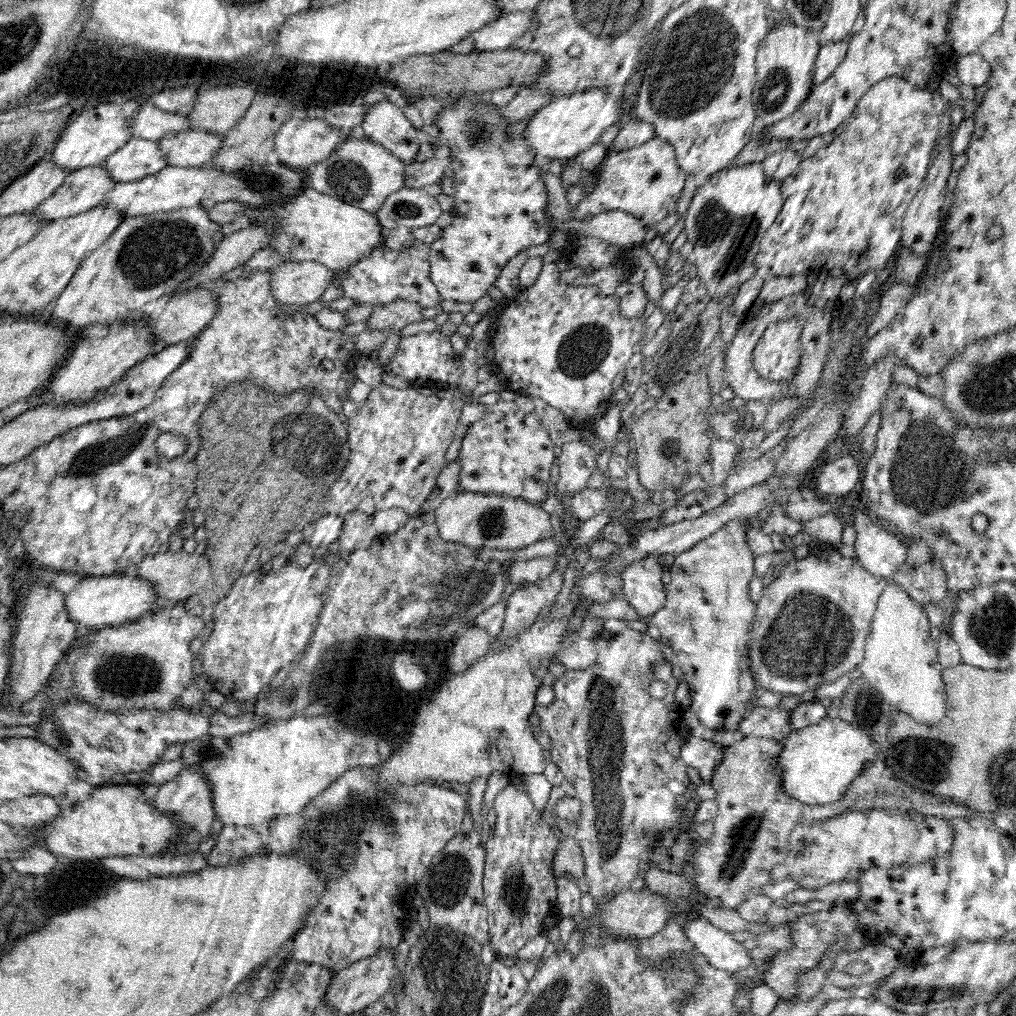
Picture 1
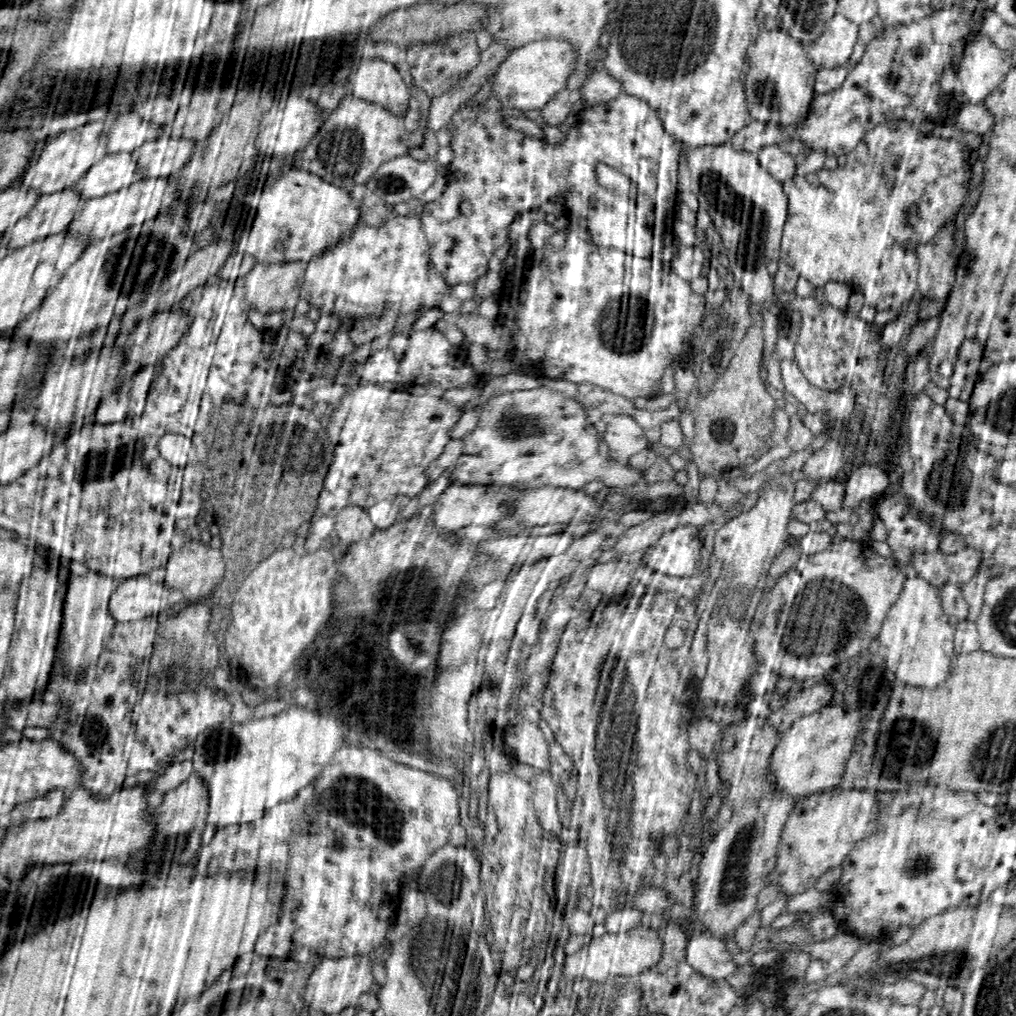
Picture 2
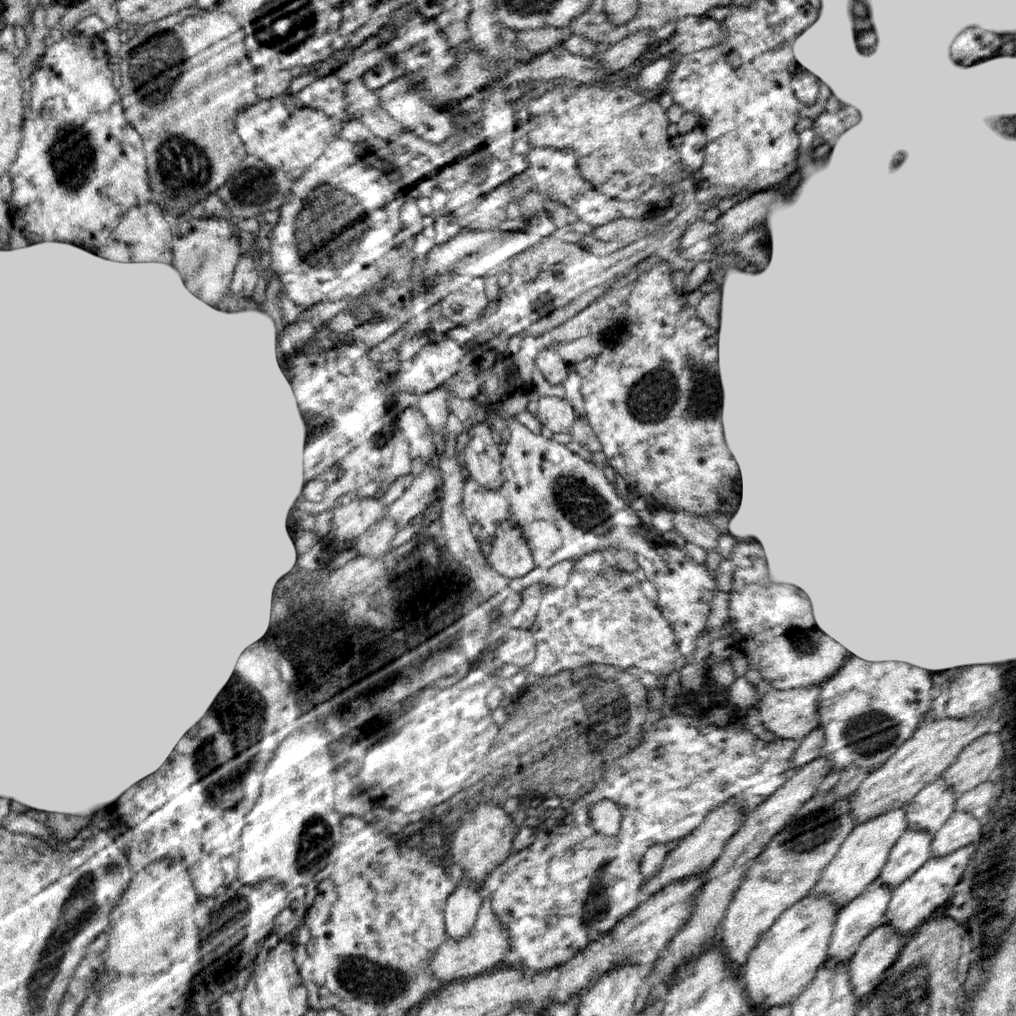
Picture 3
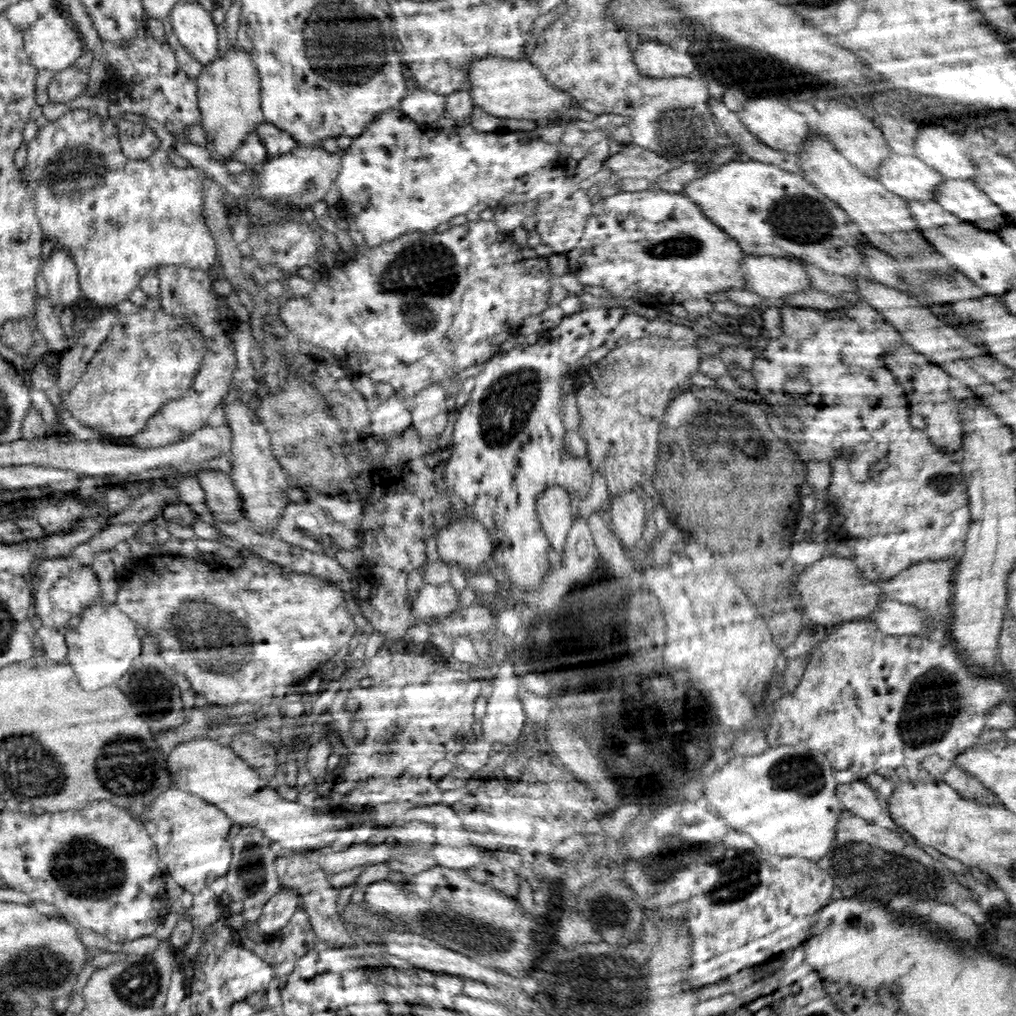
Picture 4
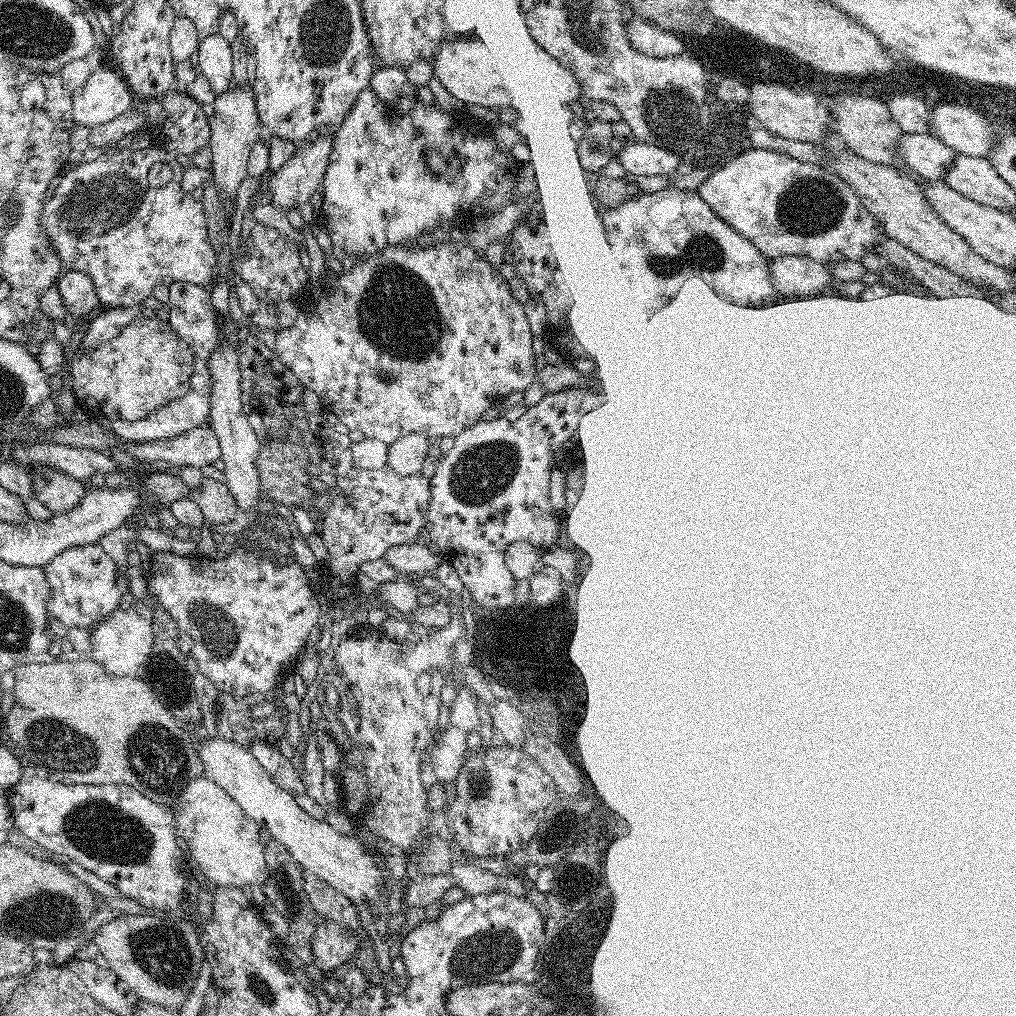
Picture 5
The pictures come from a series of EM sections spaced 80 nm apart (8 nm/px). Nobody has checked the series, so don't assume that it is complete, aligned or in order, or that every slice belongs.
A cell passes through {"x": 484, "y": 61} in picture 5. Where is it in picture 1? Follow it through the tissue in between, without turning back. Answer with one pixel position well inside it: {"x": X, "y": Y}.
{"x": 567, "y": 128}

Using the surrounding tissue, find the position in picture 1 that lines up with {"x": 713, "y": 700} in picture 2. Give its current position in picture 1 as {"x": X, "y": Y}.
{"x": 698, "y": 719}

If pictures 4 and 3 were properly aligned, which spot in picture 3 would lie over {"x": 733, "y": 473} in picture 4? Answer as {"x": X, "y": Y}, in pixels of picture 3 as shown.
{"x": 569, "y": 735}

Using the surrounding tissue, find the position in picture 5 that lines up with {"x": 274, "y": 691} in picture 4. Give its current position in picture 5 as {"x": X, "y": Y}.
{"x": 265, "y": 681}

